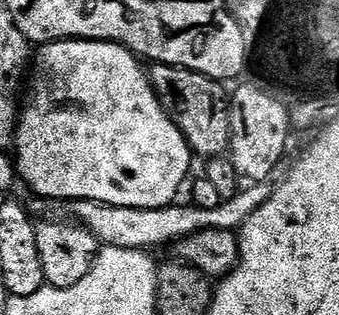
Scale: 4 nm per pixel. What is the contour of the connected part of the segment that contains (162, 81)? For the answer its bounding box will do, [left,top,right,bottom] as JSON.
[147,64,233,160]

